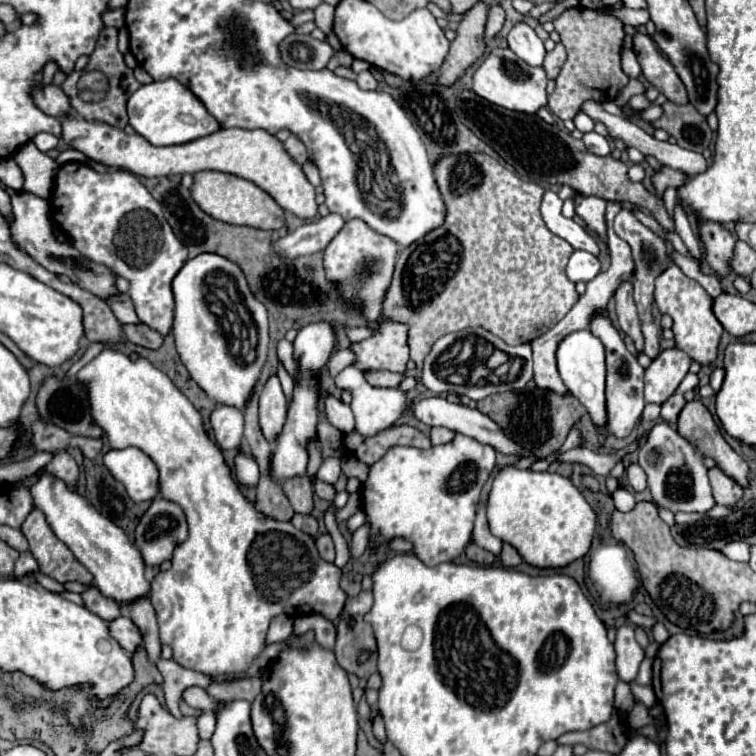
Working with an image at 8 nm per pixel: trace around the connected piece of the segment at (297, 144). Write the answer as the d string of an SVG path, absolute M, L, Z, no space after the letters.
M290 135L290 137L284 141L284 145L286 145L286 151L288 151L300 165L306 163L306 159L308 159L306 147L302 145L302 141L300 141L296 135Z

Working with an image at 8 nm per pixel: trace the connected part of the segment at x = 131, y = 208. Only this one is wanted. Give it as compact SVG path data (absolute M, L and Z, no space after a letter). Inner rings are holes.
M66 163L54 179L50 215L54 225L68 235L70 245L76 247L82 257L106 265L112 273L130 281L128 295L142 323L150 325L160 335L172 329L172 279L188 261L188 253L164 219L162 205L136 175L124 169L98 173L84 163ZM124 217L126 229L122 227Z

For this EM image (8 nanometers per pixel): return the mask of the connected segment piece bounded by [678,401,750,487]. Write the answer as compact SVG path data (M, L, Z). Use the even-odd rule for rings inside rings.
M686 403L678 417L678 433L692 443L698 453L704 451L704 457L712 457L718 469L722 469L740 487L750 487L748 463L726 443L716 421L702 403Z

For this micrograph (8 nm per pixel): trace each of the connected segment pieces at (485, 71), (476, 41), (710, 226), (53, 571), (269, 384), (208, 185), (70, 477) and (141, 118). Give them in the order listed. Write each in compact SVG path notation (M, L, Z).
M492 49L472 77L472 91L494 105L502 105L520 113L536 113L546 105L546 73L542 67L530 67L510 49Z
M478 1L474 7L470 7L458 27L456 27L456 39L450 43L450 51L440 67L438 73L432 75L432 83L440 85L452 85L466 67L470 67L480 55L484 55L484 25L486 25L486 13L488 7L484 1Z
M700 221L700 237L706 245L706 263L720 275L726 277L732 269L730 269L730 257L734 251L734 241L736 237L726 231L720 223L714 221Z
M34 509L24 523L24 535L30 543L30 551L40 565L40 571L48 577L66 583L80 581L84 585L92 583L90 573L78 563L78 559L70 553L70 549L52 533L44 513Z
M278 375L268 377L264 387L260 389L258 403L260 403L260 427L262 427L262 433L272 443L274 437L282 431L282 425L286 421L286 409L288 409L288 401L286 401L286 397L282 393Z
M198 171L194 175L194 183L190 187L192 199L198 203L198 207L224 223L230 225L248 225L256 229L280 229L284 227L284 211L282 207L258 185L252 181L246 181L242 177L220 173L220 171Z
M56 451L50 459L50 463L42 471L48 473L48 475L54 475L56 479L64 481L70 487L78 485L78 465L70 457L68 451Z
M166 79L154 81L150 85L142 85L130 99L128 99L128 117L130 125L146 137L152 145L180 145L190 143L198 137L212 135L222 129L222 123L216 121L204 107L204 103L180 81Z

